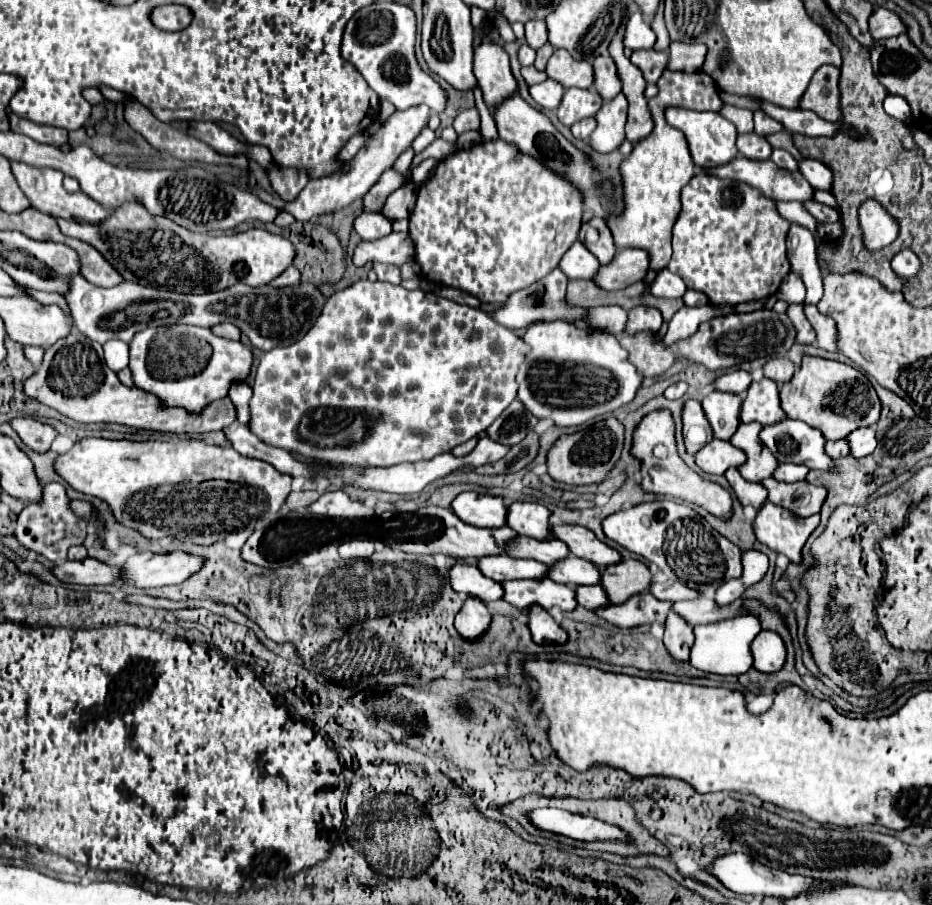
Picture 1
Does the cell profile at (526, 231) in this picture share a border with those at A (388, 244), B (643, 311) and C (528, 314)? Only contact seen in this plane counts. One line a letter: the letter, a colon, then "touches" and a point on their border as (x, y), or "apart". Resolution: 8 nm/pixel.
A: touches (412, 243)
B: apart
C: touches (528, 286)

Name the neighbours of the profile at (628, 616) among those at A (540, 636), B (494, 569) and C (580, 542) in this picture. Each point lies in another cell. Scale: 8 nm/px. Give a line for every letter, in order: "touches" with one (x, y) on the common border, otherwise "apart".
A: apart
B: apart
C: apart

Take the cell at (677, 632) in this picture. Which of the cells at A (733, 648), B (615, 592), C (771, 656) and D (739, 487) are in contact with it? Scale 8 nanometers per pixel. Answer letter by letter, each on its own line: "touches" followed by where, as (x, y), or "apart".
A: touches (692, 643)
B: apart
C: apart
D: apart

